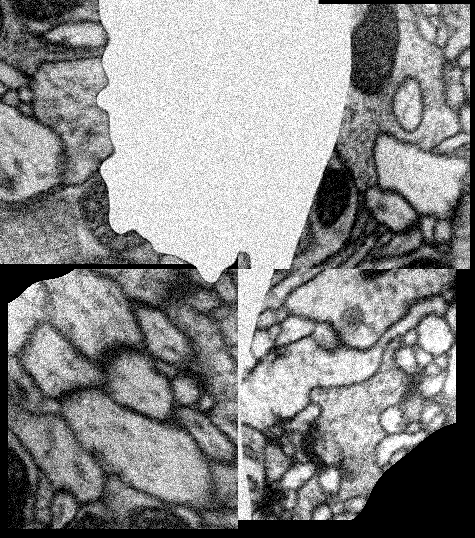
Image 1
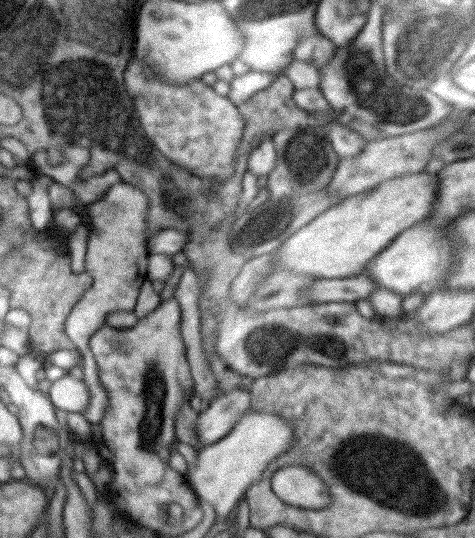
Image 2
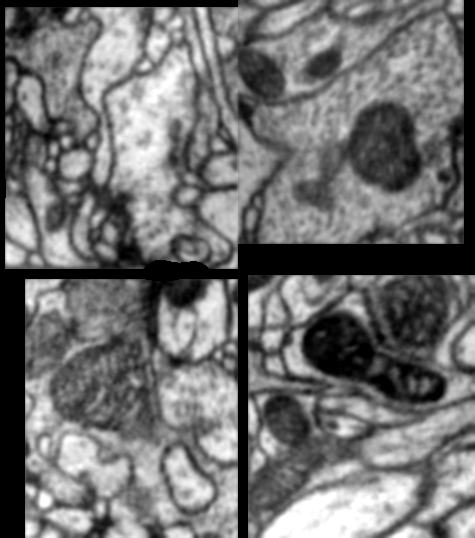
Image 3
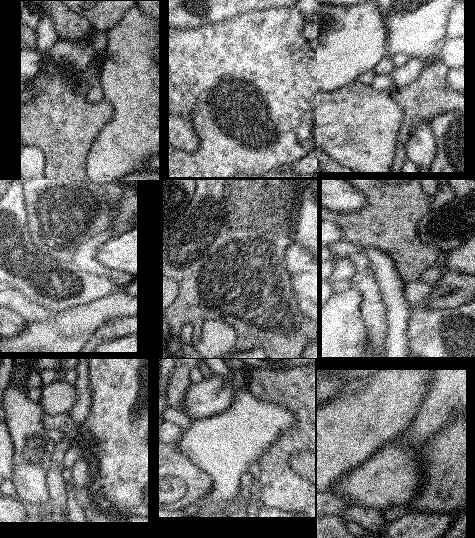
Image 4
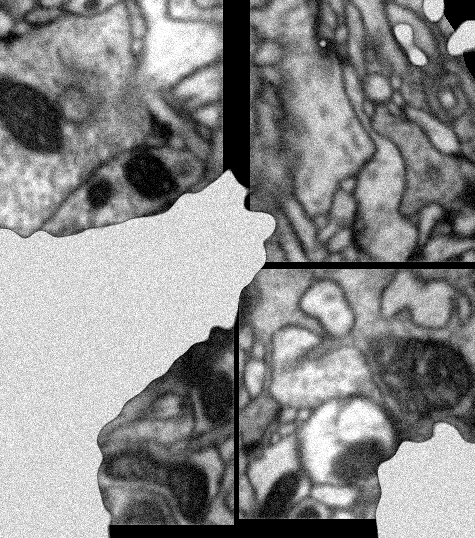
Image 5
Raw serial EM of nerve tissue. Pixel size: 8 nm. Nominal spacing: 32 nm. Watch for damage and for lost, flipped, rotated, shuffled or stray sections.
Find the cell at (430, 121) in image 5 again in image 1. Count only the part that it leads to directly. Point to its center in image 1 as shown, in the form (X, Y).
(392, 422)

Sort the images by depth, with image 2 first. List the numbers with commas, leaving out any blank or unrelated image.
2, 1, 4, 3, 5

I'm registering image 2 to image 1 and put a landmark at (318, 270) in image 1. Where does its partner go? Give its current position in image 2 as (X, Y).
(183, 335)

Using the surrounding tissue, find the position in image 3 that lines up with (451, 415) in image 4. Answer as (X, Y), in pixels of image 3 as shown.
(466, 500)

